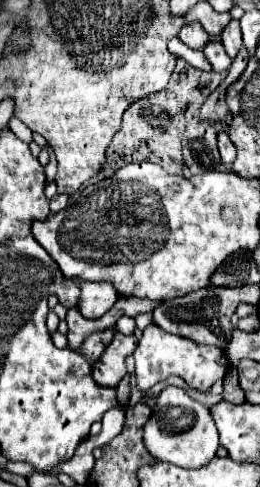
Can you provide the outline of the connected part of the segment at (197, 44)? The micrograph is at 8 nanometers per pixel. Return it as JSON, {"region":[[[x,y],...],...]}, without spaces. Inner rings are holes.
{"region":[[[188,23],[188,25],[184,25],[184,27],[180,29],[178,37],[180,37],[188,47],[192,47],[192,49],[196,49],[196,51],[202,51],[204,45],[208,43],[208,39],[210,39],[210,37],[206,35],[206,31],[202,31],[202,25],[200,25],[200,23]]]}

